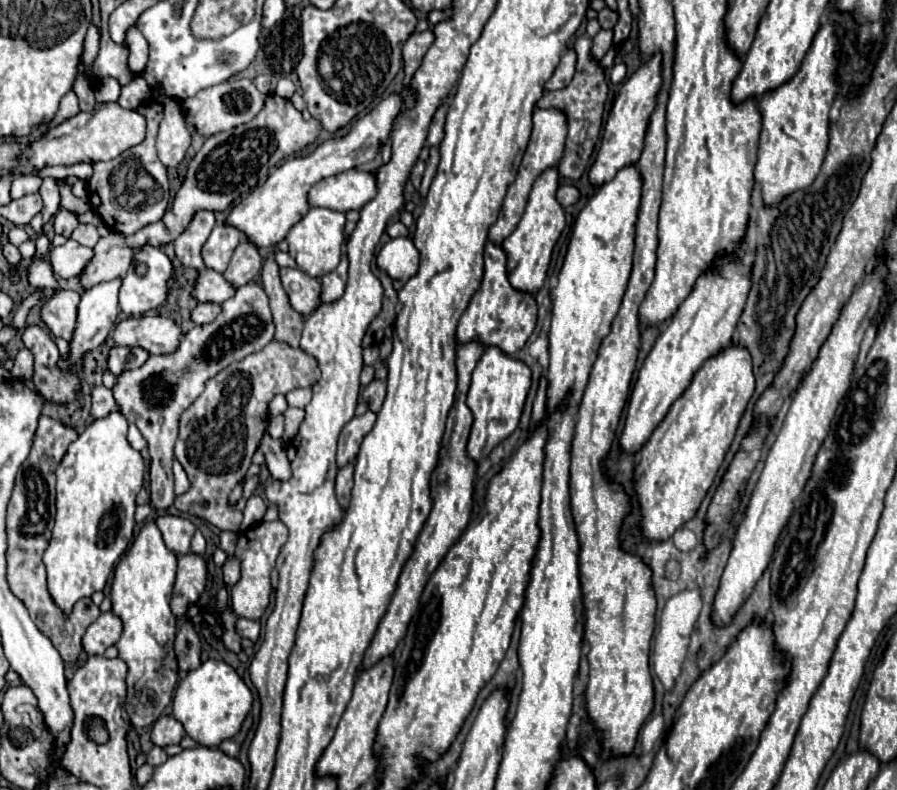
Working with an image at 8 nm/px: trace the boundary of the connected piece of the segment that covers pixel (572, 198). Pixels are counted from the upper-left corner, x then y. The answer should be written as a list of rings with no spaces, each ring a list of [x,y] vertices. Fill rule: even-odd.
[[[559,186],[557,200],[561,206],[571,206],[579,200],[579,190],[575,186]]]

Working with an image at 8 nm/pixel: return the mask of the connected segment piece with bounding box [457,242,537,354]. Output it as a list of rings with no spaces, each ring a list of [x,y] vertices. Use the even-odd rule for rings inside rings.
[[[487,242],[485,246],[485,276],[481,288],[473,294],[467,310],[463,312],[457,326],[457,342],[479,340],[487,346],[499,346],[505,354],[521,350],[531,336],[537,322],[537,300],[529,292],[515,290],[507,274],[507,254],[501,246]]]

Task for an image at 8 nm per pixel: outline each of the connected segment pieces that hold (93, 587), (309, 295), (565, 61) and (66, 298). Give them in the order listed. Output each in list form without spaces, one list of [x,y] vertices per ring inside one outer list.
[[[113,412],[109,414],[107,418],[101,418],[101,420],[95,420],[91,426],[85,428],[83,434],[79,434],[79,438],[69,446],[65,458],[61,460],[59,468],[55,471],[56,474],[56,516],[55,526],[53,526],[51,542],[49,542],[48,548],[43,554],[43,562],[47,566],[47,588],[49,588],[49,594],[53,598],[53,602],[63,610],[65,616],[71,614],[73,606],[81,600],[81,598],[91,598],[95,592],[101,592],[107,584],[107,578],[111,574],[111,570],[115,568],[115,562],[121,558],[121,554],[125,552],[127,544],[131,542],[133,538],[133,528],[135,528],[135,496],[139,494],[141,486],[143,486],[143,474],[145,474],[145,466],[143,466],[143,458],[137,450],[133,450],[127,442],[127,420],[123,414],[119,412]]]
[[[281,268],[281,282],[287,290],[291,306],[303,316],[309,316],[317,310],[317,306],[321,306],[321,282],[317,278],[305,274],[303,270]]]
[[[567,50],[563,56],[561,56],[561,62],[559,66],[555,68],[553,76],[549,78],[549,82],[545,84],[545,90],[561,90],[561,86],[567,86],[575,74],[575,50]]]
[[[59,290],[47,300],[41,316],[57,338],[65,338],[67,342],[69,338],[73,338],[73,330],[77,328],[79,300],[81,296],[77,292],[67,292],[67,290]]]

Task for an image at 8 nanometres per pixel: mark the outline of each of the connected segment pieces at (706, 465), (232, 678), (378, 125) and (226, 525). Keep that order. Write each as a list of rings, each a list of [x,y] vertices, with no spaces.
[[[731,342],[705,360],[689,388],[673,402],[649,442],[643,444],[635,468],[635,490],[643,510],[643,534],[649,540],[671,538],[695,516],[723,464],[753,392],[751,354],[745,346]]]
[[[207,660],[177,684],[173,698],[173,716],[185,726],[185,732],[193,740],[197,740],[201,746],[215,748],[239,732],[245,716],[251,710],[251,702],[251,690],[229,664],[223,660]]]
[[[393,92],[391,96],[383,98],[371,112],[357,118],[357,122],[347,132],[347,136],[329,138],[329,140],[321,142],[311,154],[295,156],[295,158],[287,160],[285,164],[277,166],[269,174],[269,178],[263,186],[257,186],[243,202],[239,202],[231,210],[231,214],[227,216],[227,224],[237,226],[259,248],[277,246],[287,236],[291,226],[295,226],[309,212],[311,206],[309,206],[307,194],[309,194],[311,186],[327,176],[341,174],[345,170],[351,170],[355,166],[363,166],[363,164],[371,162],[379,154],[381,146],[391,138],[391,130],[393,130],[397,116],[401,114],[401,108],[403,108],[401,94]]]
[[[271,340],[263,350],[229,364],[213,376],[203,394],[183,412],[175,458],[191,480],[191,488],[175,498],[177,510],[203,518],[219,530],[239,532],[243,512],[229,504],[229,494],[245,476],[251,458],[269,426],[269,402],[275,394],[287,394],[295,388],[313,386],[321,376],[317,360],[301,348]]]

